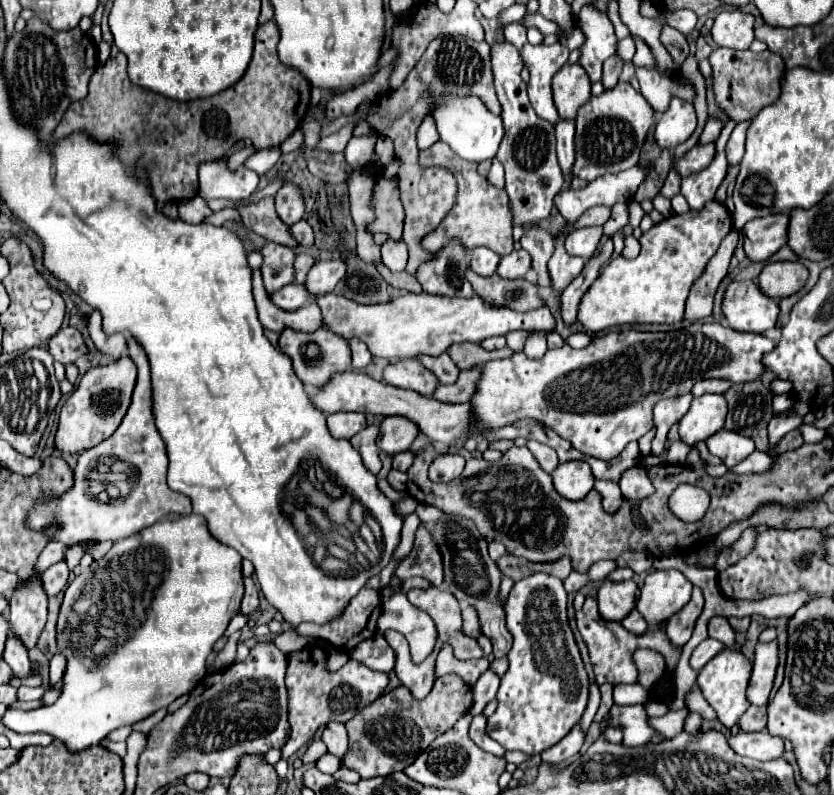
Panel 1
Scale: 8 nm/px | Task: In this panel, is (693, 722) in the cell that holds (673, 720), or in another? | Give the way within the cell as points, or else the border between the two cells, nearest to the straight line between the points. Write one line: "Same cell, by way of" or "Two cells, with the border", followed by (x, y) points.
Two cells, with the border (683, 730), (684, 719), (686, 718), (686, 715), (688, 715), (689, 711)

